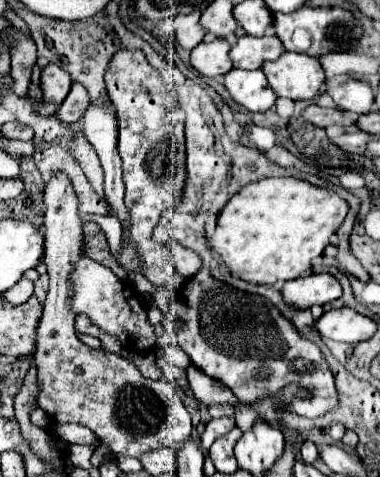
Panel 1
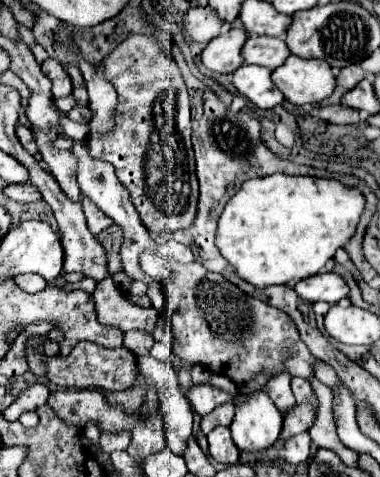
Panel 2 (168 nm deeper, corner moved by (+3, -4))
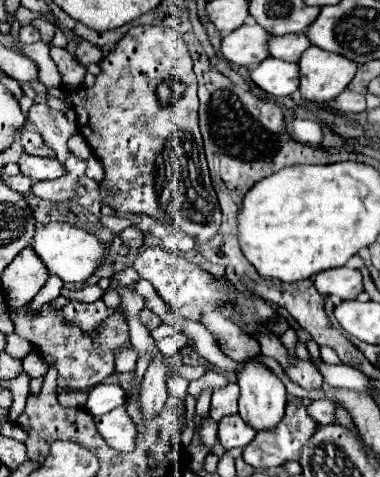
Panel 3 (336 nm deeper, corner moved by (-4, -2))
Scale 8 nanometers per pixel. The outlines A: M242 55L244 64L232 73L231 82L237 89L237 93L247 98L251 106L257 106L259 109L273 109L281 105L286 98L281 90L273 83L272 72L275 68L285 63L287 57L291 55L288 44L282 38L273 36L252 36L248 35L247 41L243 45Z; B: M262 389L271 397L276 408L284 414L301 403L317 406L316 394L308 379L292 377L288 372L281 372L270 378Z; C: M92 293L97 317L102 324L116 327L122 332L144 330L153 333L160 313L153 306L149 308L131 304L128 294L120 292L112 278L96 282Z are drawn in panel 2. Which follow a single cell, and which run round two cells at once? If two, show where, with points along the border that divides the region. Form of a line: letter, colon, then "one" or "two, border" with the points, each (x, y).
A: two, border (244, 63), (257, 63), (272, 70)
B: two, border (292, 377), (290, 387), (296, 404)
C: one

